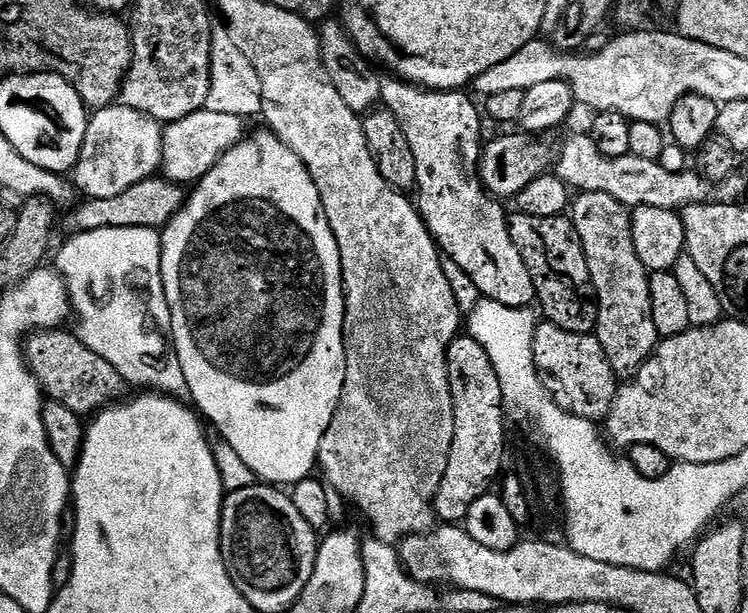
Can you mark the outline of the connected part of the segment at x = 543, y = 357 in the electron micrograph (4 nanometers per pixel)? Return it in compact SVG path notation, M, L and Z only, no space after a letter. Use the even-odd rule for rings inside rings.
M540 322L532 331L532 350L542 386L559 408L593 422L607 417L616 397L618 377L595 334L578 334Z

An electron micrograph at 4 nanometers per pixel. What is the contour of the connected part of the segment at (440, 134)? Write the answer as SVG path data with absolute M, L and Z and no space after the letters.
M399 78L387 79L380 80L380 104L394 114L410 142L416 167L414 196L436 247L470 276L483 299L515 308L535 305L534 282L510 238L505 205L488 195L478 175L482 112L477 101L464 90L433 92Z

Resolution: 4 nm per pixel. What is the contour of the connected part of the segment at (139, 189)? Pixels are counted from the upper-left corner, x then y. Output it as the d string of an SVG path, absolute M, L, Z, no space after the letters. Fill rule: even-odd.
M157 174L151 176L149 180L143 180L130 186L130 190L122 190L122 194L117 194L114 198L85 199L80 202L84 204L78 205L79 203L77 203L71 209L73 212L68 216L69 233L106 230L107 228L155 228L162 230L172 221L172 215L183 205L185 199L186 192L181 185Z

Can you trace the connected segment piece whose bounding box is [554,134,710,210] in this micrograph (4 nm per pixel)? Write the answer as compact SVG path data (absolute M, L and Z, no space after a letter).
M588 134L572 136L561 146L560 157L554 160L554 175L577 193L610 194L610 198L625 204L630 210L638 206L683 210L687 204L702 204L709 199L710 185L699 172L685 170L671 173L662 168L659 160L647 160L631 154L622 158L606 158Z

